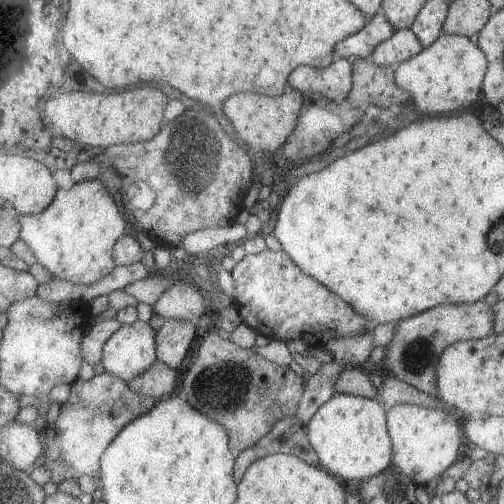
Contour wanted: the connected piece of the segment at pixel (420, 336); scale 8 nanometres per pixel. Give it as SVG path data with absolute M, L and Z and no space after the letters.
M483 299L473 303L464 304L439 304L430 310L399 320L395 325L395 336L391 343L387 346L388 353L384 357L385 365L388 367L390 374L402 379L404 382L411 384L418 390L429 395L439 398L438 388L436 388L435 368L442 351L452 343L458 341L469 341L472 339L481 339L490 336L494 331L494 313L492 307Z

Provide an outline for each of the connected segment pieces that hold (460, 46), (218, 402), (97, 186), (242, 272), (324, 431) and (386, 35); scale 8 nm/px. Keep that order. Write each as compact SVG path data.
M441 34L428 48L395 69L396 84L408 91L422 116L457 114L478 100L487 71L487 58L477 44L464 35Z
M215 331L200 342L198 357L182 380L180 394L192 408L224 427L236 458L268 434L281 418L296 416L306 379L289 366L263 359L250 349L222 339Z
M98 179L80 181L72 190L61 188L55 203L41 215L21 215L23 231L21 239L31 244L40 264L54 274L55 284L72 281L77 285L91 285L110 275L115 270L114 248L119 238L124 235L126 222L110 198L110 190Z
M268 248L257 255L244 255L231 271L235 289L233 305L242 316L243 322L257 334L272 340L303 340L313 347L325 348L331 338L352 336L360 331L372 331L373 323L354 312L354 309L317 278L307 275L283 250L272 251Z
M336 393L330 400L328 400L328 402L325 402L322 406L320 406L320 408L316 411L316 414L312 417L312 420L310 420L306 426L309 430L308 434L310 444L312 444L314 450L316 450L317 455L319 456L319 466L322 466L322 468L332 474L336 474L336 476L342 476L342 478L344 478L344 480L348 483L361 482L372 478L392 464L393 446L387 427L387 411L383 407L383 402L380 399L367 399L356 395L347 395L346 393Z
M382 12L368 18L364 28L356 34L336 43L335 54L337 58L356 59L368 58L373 50L385 40L388 40L394 33L395 28Z

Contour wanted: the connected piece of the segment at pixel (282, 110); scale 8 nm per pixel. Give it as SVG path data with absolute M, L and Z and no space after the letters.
M300 91L281 93L277 97L242 92L234 94L224 102L224 112L230 118L237 136L256 156L262 157L279 151L290 133L296 128L304 95Z

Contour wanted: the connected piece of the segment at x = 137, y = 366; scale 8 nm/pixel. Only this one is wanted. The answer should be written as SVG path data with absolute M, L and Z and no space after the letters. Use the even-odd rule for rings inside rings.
M148 322L123 324L103 348L105 370L127 383L144 374L157 361L156 335Z

